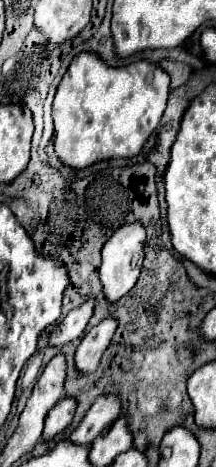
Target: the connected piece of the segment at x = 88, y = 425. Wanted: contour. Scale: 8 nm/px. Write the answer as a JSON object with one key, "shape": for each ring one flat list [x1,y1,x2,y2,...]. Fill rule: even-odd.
{"shape":[[115,391,99,395,91,409,85,413,79,427,71,433,71,441,91,445,93,439,121,415,121,407,123,403]]}

